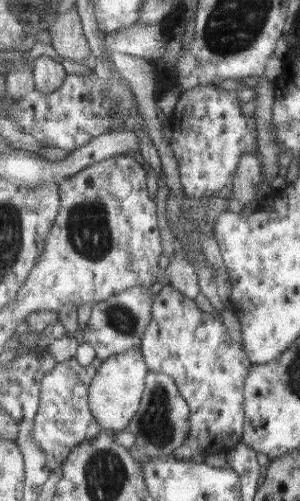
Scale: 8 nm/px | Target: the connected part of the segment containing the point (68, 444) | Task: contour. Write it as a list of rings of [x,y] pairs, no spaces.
[[[76,359],[59,363],[52,373],[47,373],[42,381],[40,395],[40,413],[34,426],[34,440],[48,454],[52,470],[62,468],[62,463],[73,453],[74,449],[86,441],[95,440],[104,431],[96,413],[93,413],[91,389],[98,371],[93,364],[84,366]]]

